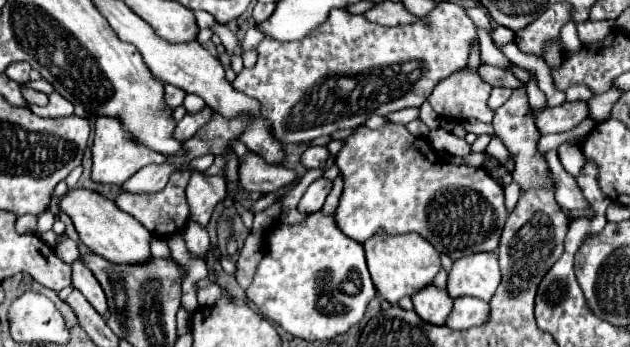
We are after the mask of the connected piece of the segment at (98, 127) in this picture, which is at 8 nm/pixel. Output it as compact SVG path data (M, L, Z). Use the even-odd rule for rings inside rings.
M99 116L95 120L95 144L93 144L93 174L91 178L101 184L123 184L127 178L131 178L137 170L151 162L165 162L167 158L159 152L149 150L141 142L137 142L121 124L119 118L111 116Z

